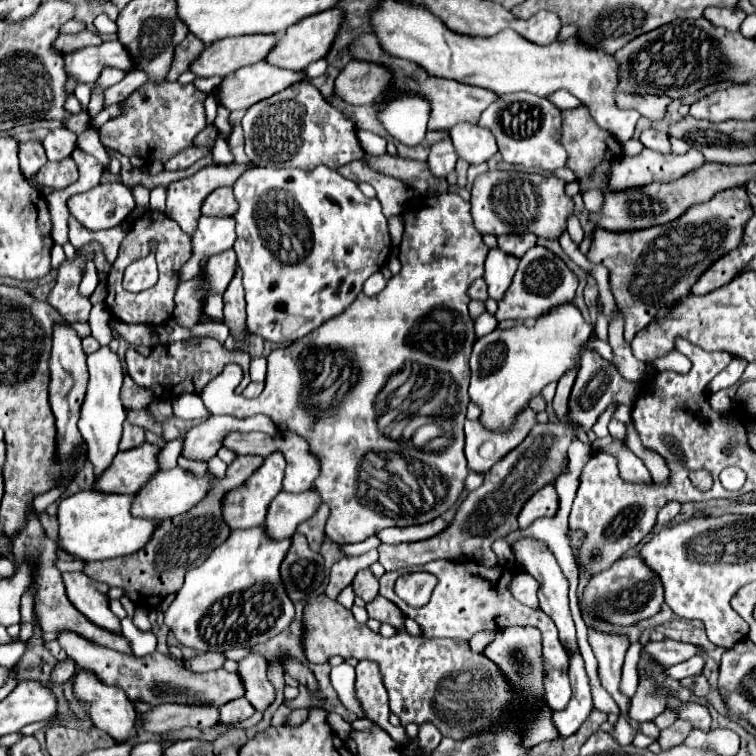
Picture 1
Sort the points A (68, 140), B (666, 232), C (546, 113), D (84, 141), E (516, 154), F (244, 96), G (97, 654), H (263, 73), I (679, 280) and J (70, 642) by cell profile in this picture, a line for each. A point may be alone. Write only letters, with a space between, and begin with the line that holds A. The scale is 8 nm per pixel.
A
B I
C E
D
F H
G J

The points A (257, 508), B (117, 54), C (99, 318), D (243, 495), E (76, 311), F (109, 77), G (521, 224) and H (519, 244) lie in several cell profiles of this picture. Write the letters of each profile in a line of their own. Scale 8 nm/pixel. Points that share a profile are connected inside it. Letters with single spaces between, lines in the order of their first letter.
A D
B
C
E
F
G
H

